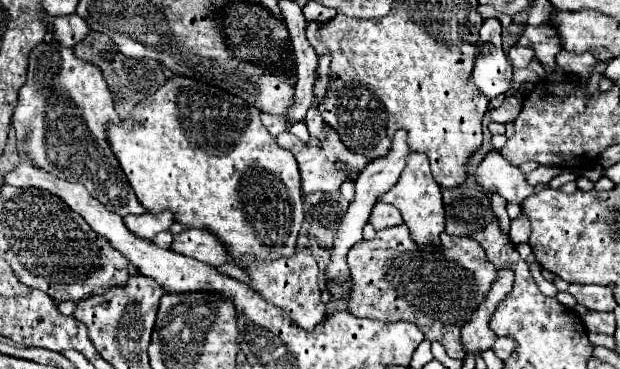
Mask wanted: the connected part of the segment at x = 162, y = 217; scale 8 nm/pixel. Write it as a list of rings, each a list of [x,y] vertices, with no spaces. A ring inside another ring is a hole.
[[[162,210],[158,214],[144,212],[140,216],[126,216],[124,222],[128,224],[128,230],[132,230],[136,236],[152,240],[158,232],[170,228],[170,224],[174,222],[174,214],[170,210]]]

